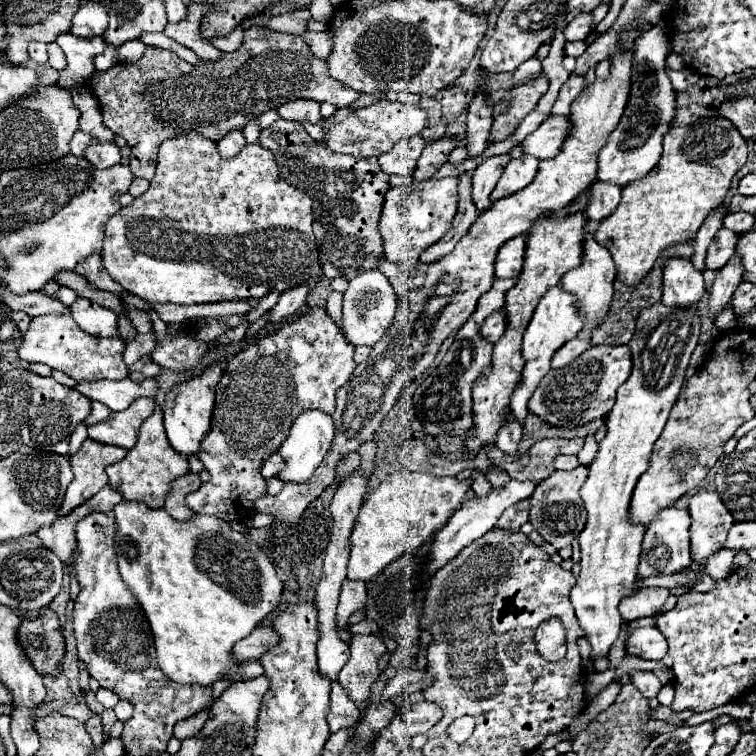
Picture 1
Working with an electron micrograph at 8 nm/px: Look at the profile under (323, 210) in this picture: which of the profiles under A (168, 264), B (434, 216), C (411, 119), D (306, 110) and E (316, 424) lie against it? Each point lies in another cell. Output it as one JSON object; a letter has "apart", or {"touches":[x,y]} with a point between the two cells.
{"A":{"touches":[300,190]},"B":{"touches":[378,221]},"C":{"touches":[347,153]},"D":{"touches":[290,120]},"E":"apart"}

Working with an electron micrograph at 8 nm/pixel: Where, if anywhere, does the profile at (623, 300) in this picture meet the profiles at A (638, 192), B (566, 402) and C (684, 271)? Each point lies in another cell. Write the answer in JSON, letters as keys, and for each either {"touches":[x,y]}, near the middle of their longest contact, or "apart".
{"A":{"touches":[639,280]},"B":{"touches":[610,343]},"C":{"touches":[662,281]}}

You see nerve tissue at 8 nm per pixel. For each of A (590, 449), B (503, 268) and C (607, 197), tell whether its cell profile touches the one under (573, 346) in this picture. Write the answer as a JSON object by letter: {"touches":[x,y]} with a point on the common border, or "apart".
{"A":"apart","B":"apart","C":"apart"}

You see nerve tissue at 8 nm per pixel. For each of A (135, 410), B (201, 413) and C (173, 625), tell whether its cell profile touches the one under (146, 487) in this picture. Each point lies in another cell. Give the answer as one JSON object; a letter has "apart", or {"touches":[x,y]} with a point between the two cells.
{"A":{"touches":[139,427]},"B":{"touches":[167,438]},"C":{"touches":[143,503]}}

